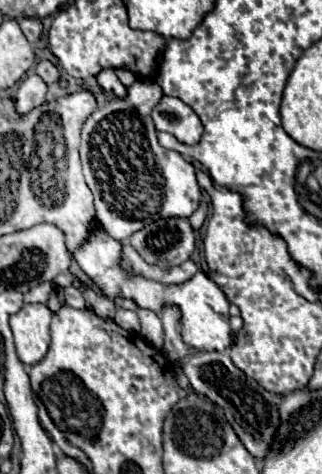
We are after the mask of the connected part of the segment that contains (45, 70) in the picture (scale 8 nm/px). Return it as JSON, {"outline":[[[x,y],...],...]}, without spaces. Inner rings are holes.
{"outline":[[[40,61],[36,67],[34,67],[34,71],[44,79],[44,83],[46,85],[52,85],[52,83],[56,83],[58,81],[58,69],[50,63],[50,61]]]}

